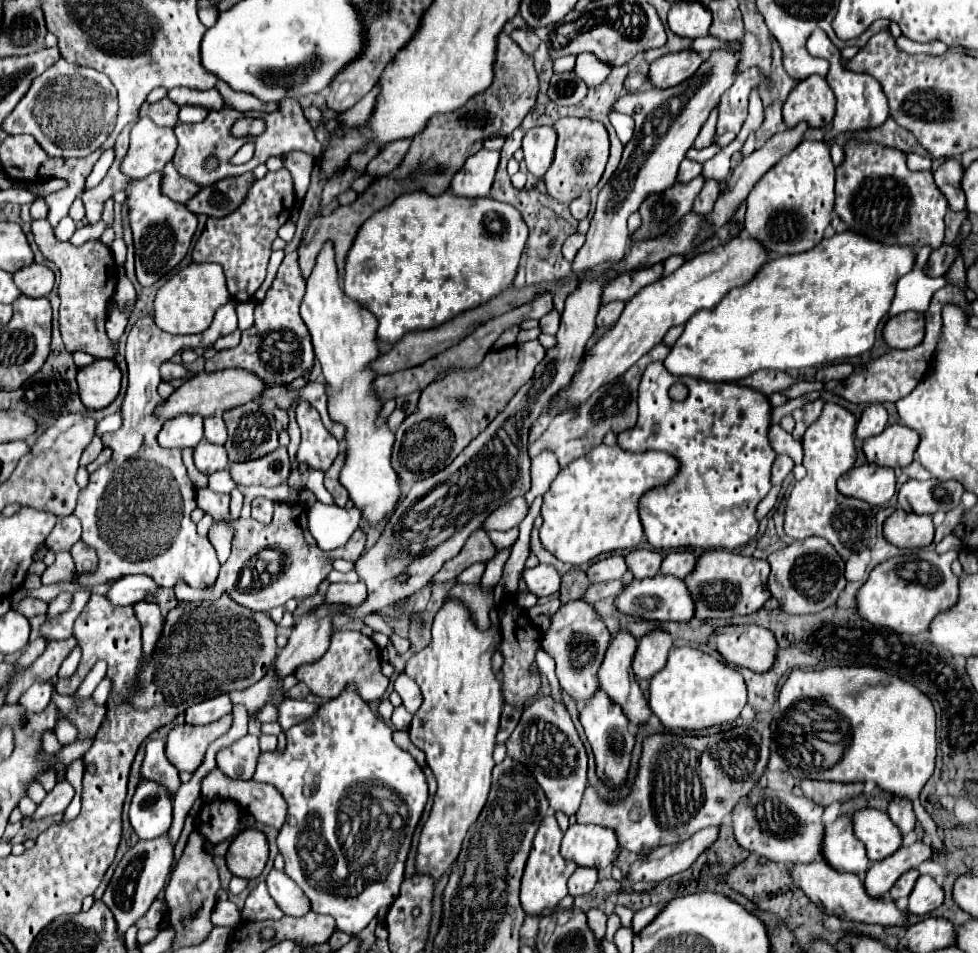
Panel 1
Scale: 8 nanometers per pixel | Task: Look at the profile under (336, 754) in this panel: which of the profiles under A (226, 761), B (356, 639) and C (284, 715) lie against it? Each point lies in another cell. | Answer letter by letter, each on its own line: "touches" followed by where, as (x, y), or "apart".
A: touches (255, 765)
B: touches (354, 691)
C: touches (303, 720)

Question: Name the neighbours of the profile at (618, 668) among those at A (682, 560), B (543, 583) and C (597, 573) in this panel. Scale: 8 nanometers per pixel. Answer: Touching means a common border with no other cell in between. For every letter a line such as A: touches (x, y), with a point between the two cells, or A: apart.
A: apart
B: apart
C: apart

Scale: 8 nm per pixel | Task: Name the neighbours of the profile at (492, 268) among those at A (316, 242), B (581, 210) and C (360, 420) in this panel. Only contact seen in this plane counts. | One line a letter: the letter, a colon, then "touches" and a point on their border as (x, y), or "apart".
A: touches (380, 210)
B: apart
C: touches (361, 304)

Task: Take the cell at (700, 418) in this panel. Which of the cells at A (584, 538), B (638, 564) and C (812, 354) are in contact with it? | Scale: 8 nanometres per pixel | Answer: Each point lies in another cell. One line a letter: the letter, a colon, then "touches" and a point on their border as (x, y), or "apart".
A: touches (652, 486)
B: touches (655, 549)
C: touches (695, 377)

